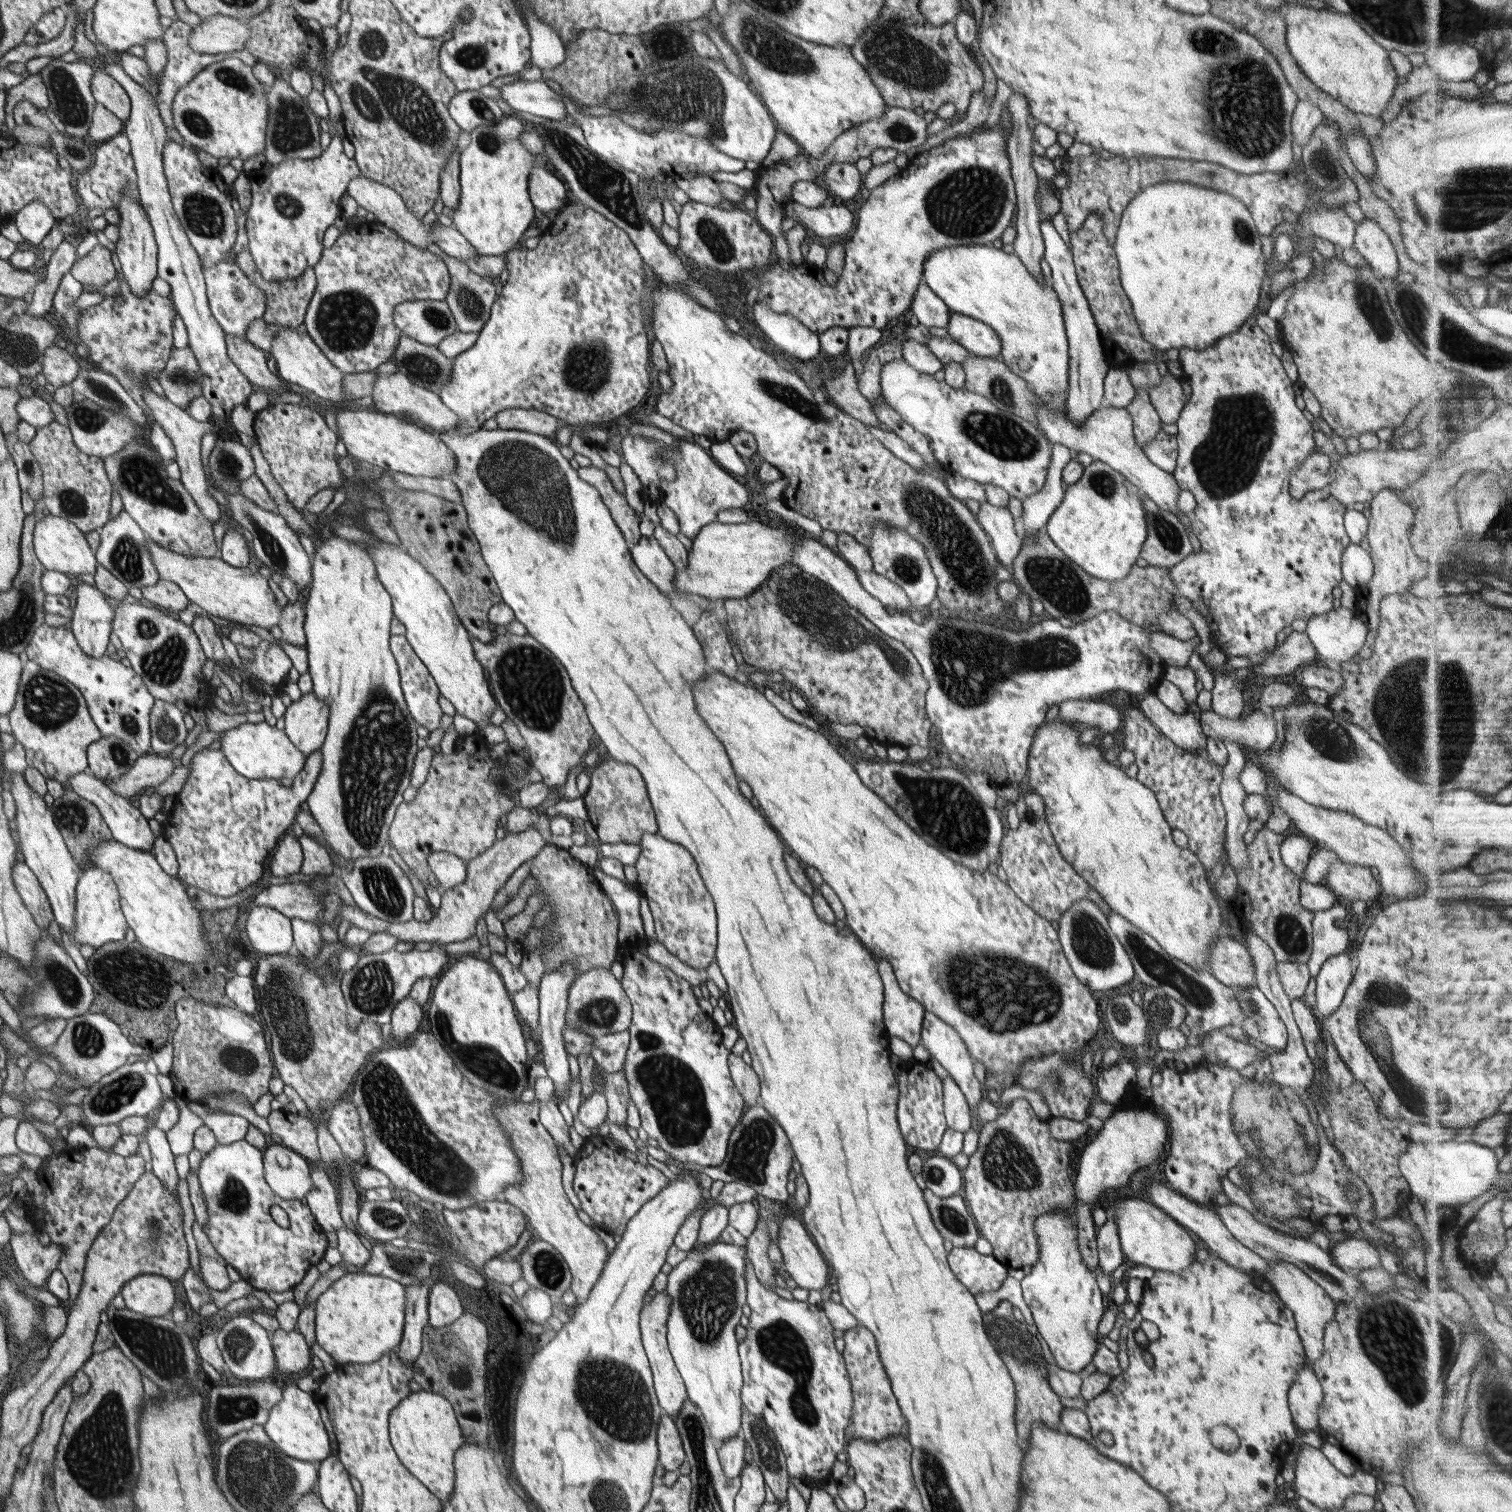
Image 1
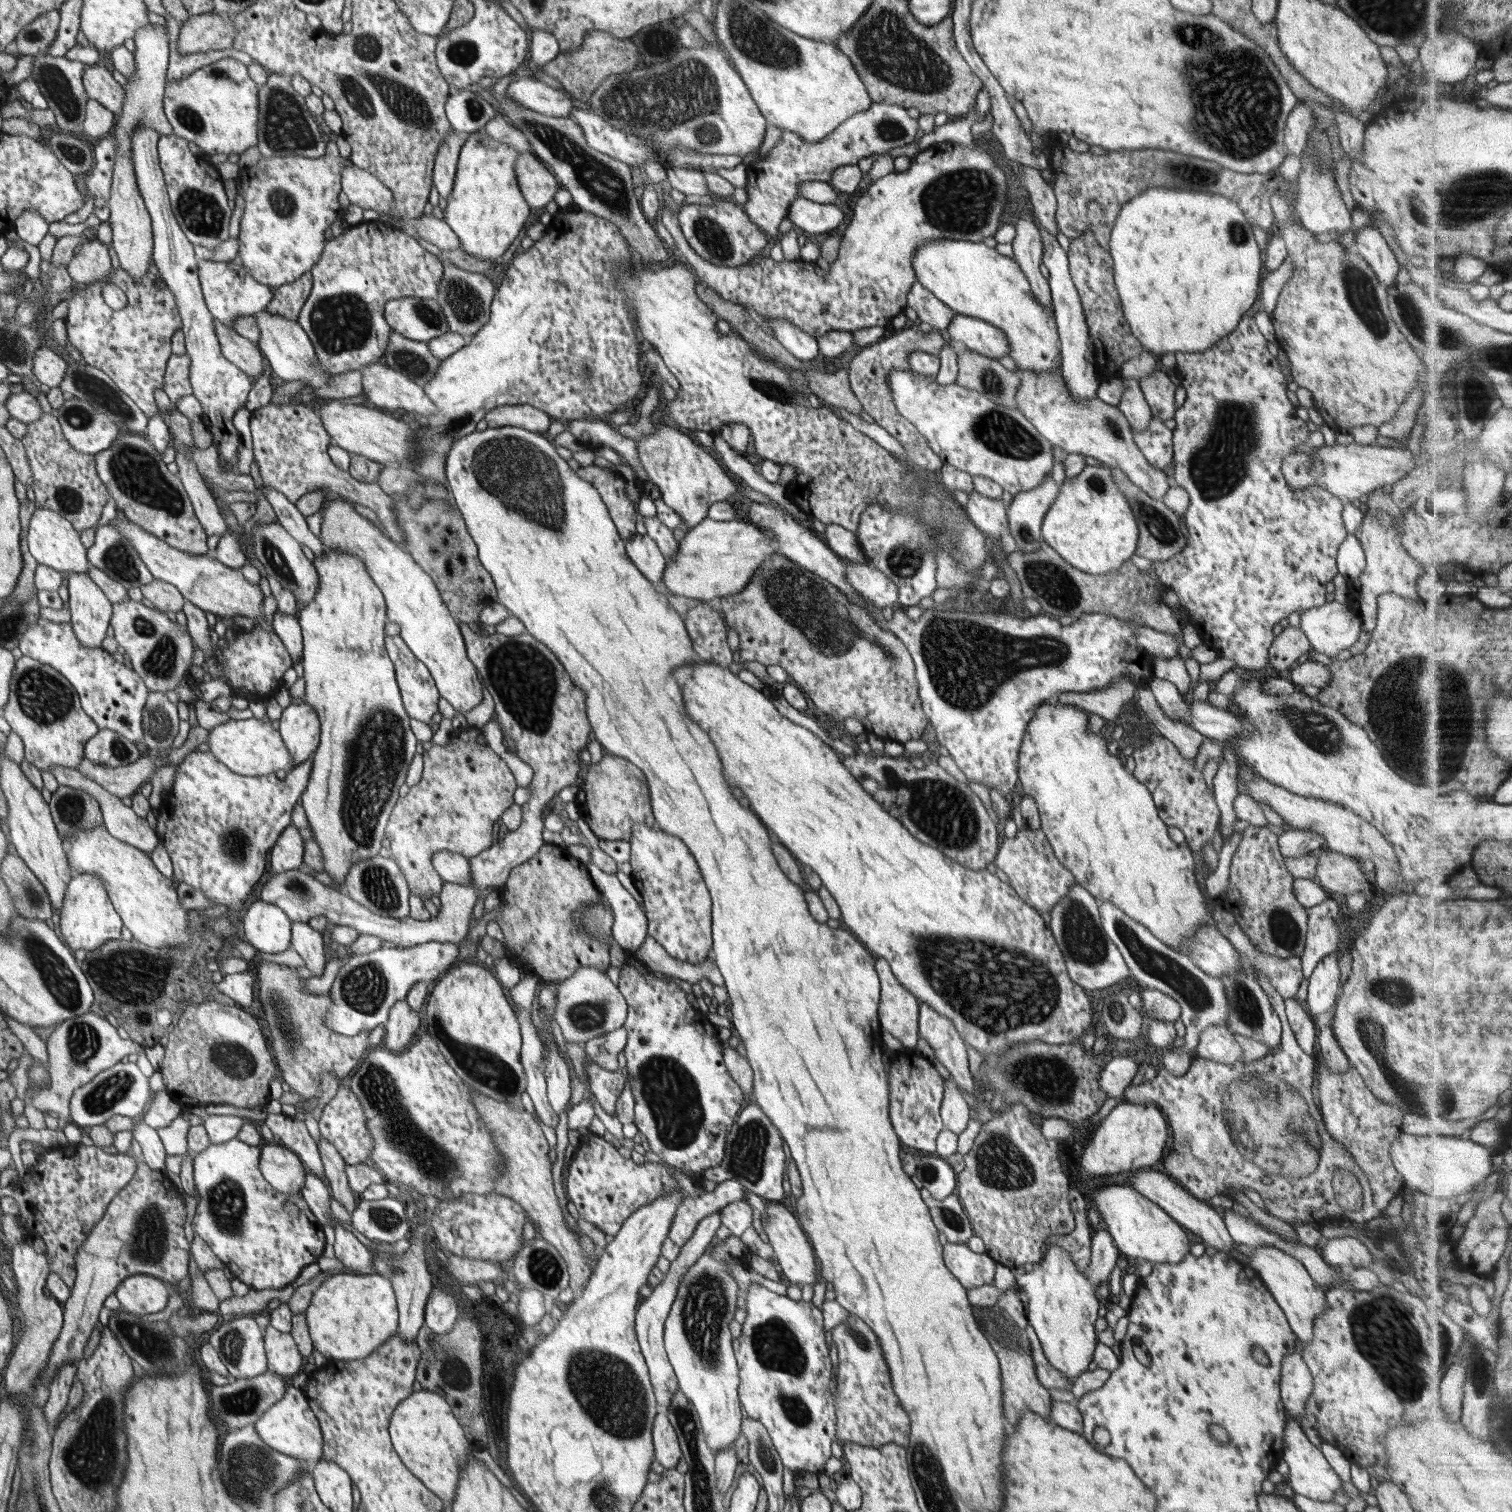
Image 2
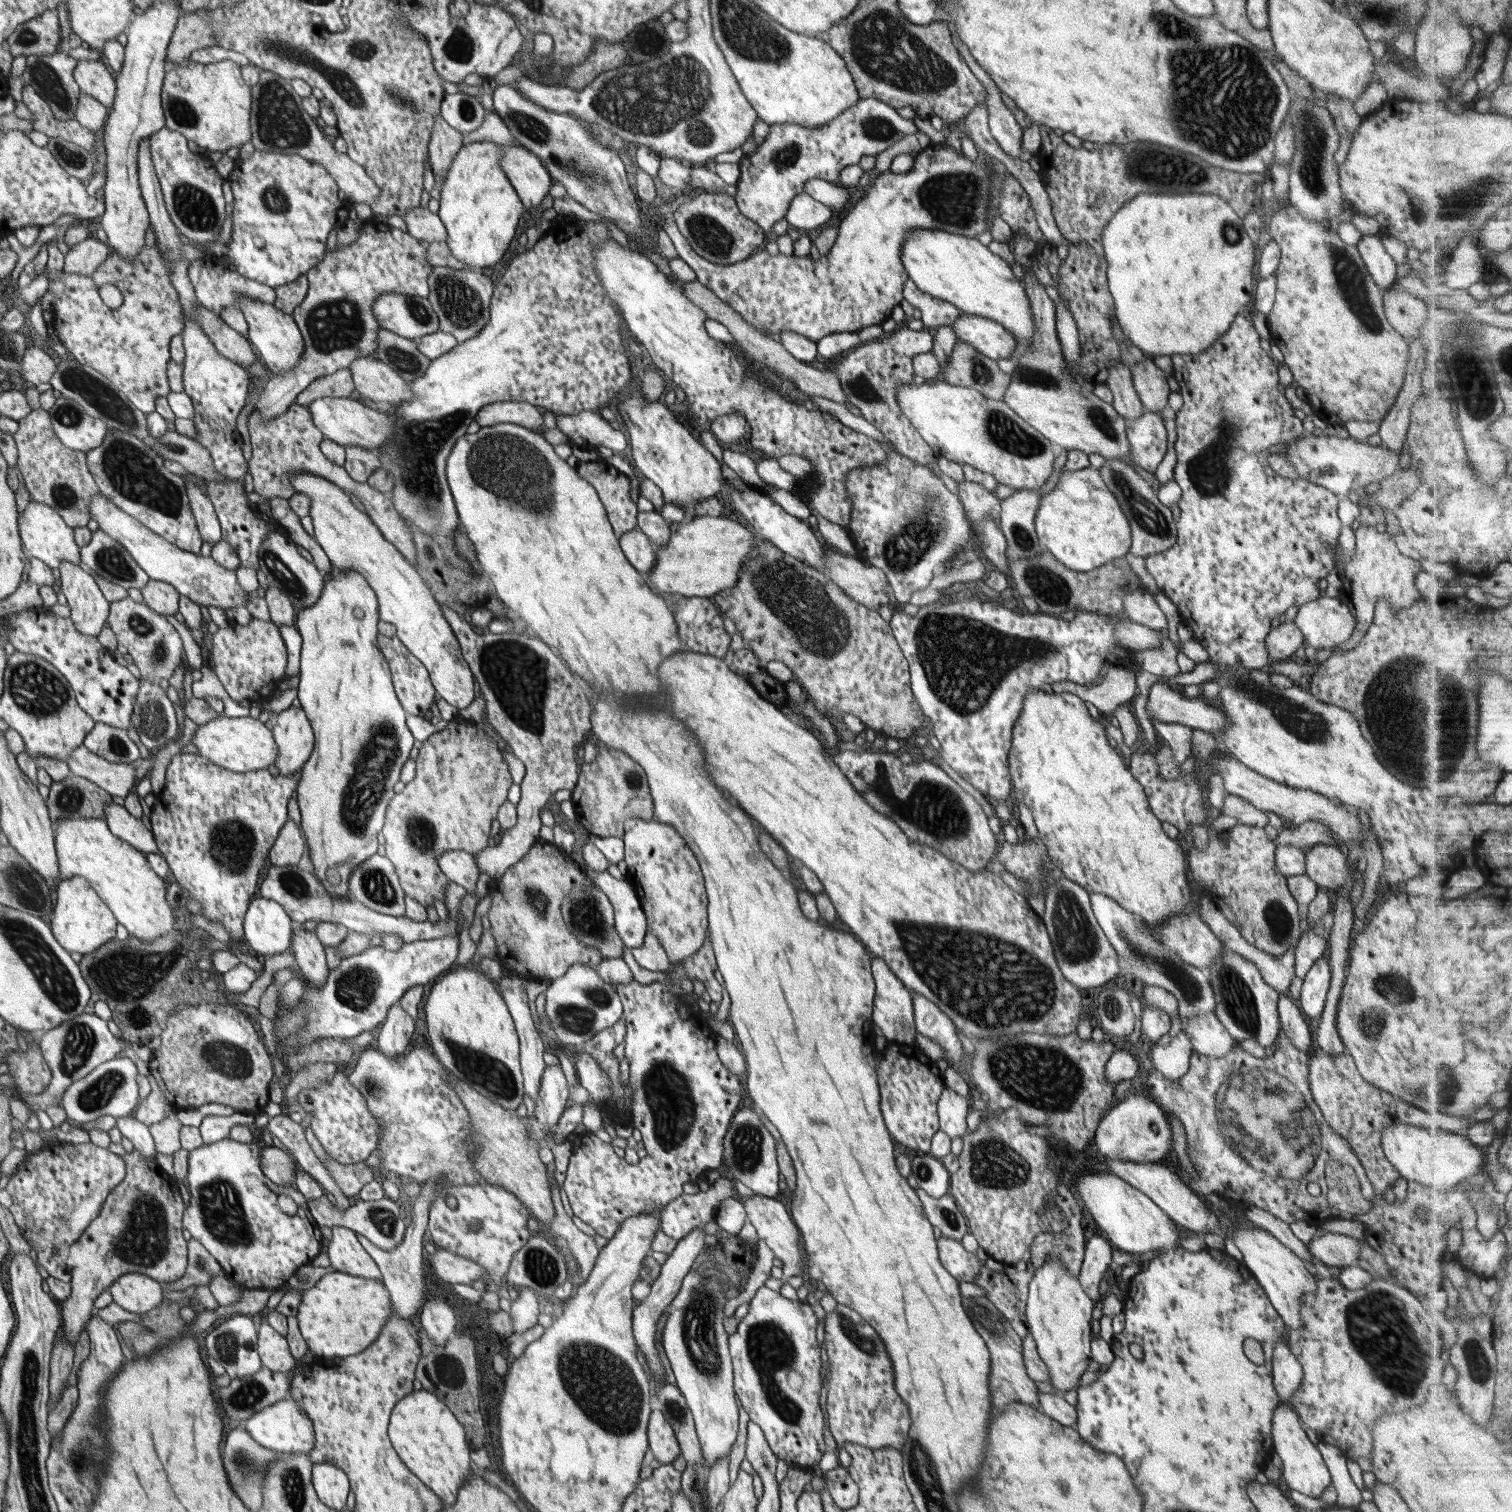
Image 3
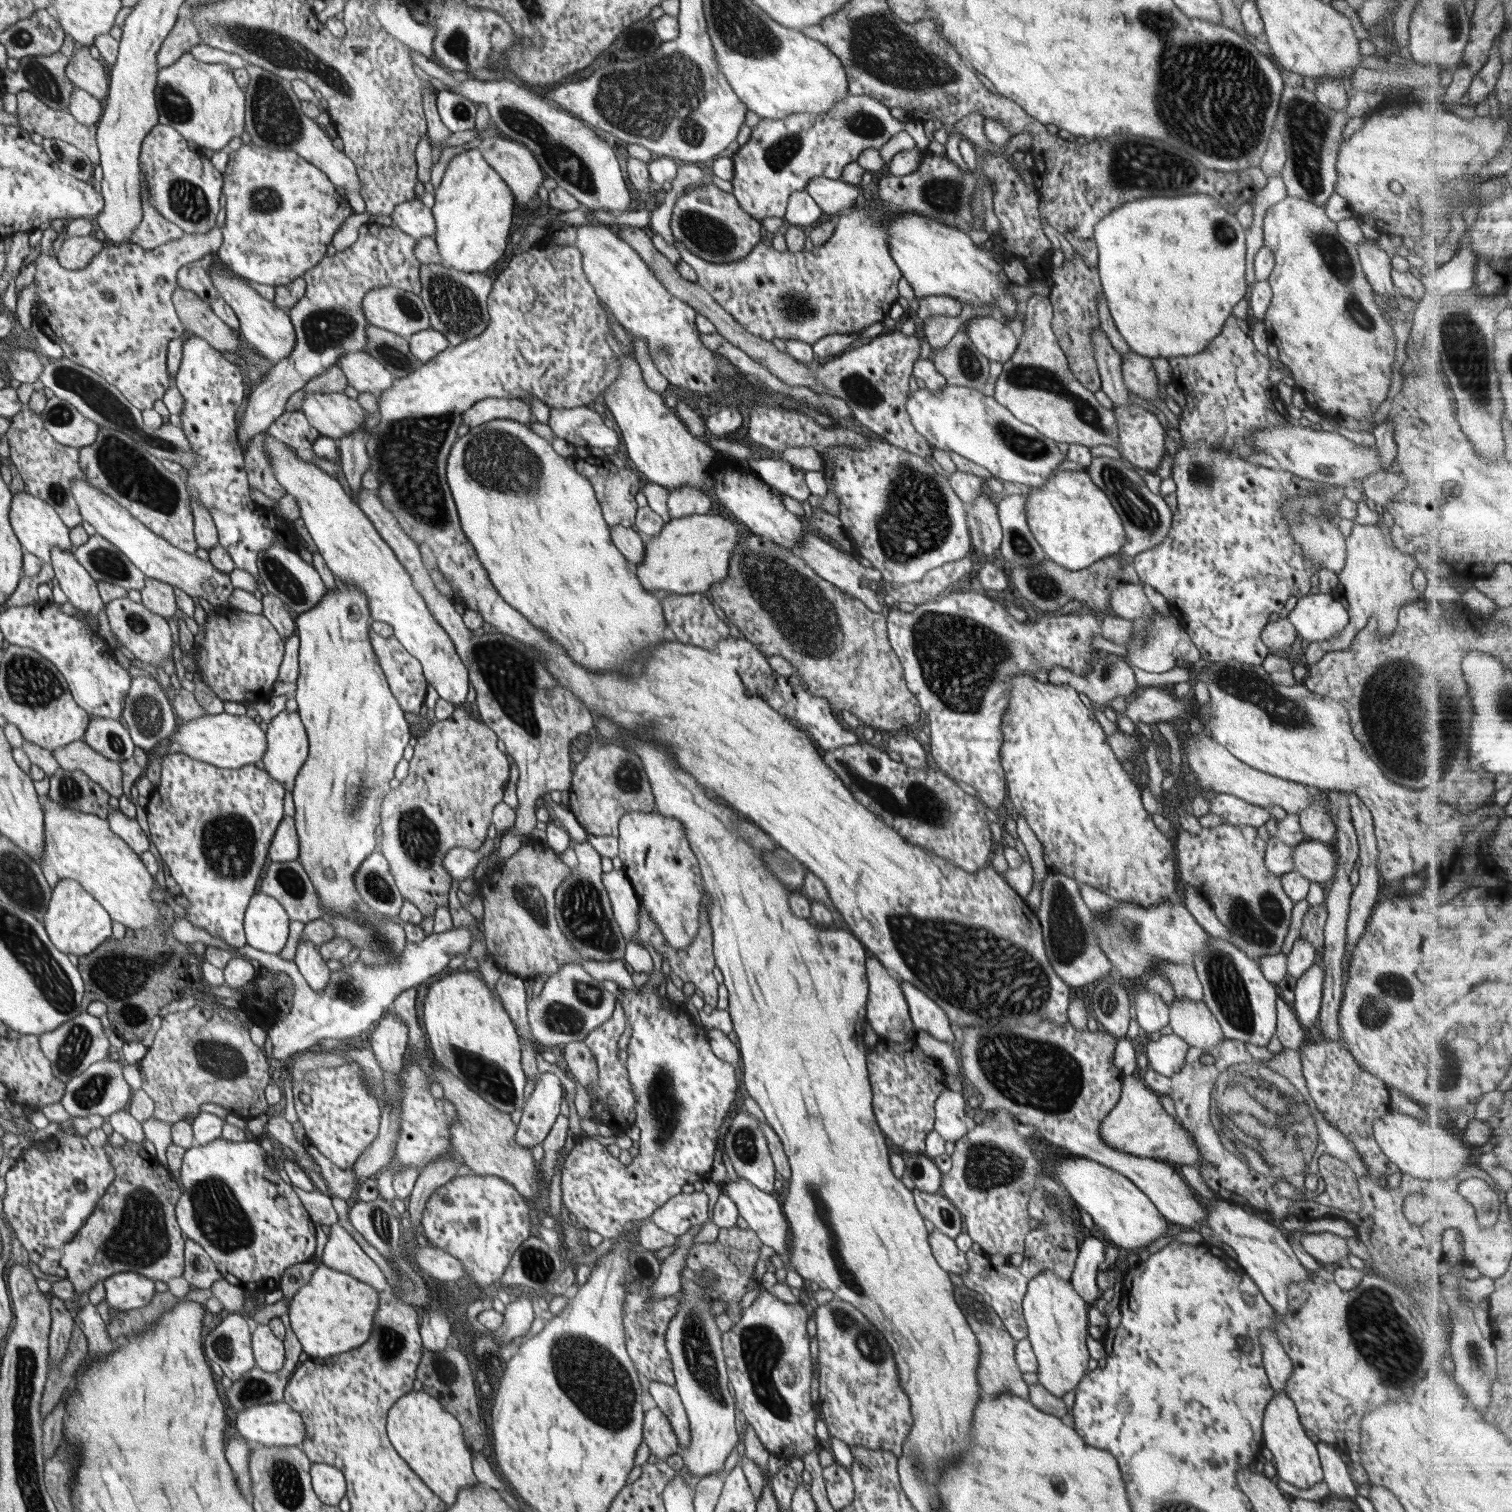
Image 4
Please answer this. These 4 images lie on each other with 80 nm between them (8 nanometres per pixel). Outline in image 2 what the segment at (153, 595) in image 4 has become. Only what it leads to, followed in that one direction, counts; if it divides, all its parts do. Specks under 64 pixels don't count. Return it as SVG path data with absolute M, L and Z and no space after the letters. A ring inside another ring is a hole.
M161 580L152 581L141 587L144 601L153 608L166 612L183 610L185 597L177 586Z

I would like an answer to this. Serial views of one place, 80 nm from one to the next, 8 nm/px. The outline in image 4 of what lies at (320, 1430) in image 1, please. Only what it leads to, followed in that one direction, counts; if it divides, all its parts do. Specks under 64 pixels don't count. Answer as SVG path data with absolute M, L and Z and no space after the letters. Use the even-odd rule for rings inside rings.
M284 1400L240 1410L236 1430L252 1443L264 1446L301 1447L308 1437L301 1414Z

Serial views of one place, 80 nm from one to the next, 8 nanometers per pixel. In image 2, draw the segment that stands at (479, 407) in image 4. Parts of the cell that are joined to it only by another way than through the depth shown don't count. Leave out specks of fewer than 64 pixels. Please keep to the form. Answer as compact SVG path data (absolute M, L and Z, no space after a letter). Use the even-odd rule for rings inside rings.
M504 405L491 410L485 416L488 427L500 426L525 427L529 431L547 433L552 417L543 410L530 405Z

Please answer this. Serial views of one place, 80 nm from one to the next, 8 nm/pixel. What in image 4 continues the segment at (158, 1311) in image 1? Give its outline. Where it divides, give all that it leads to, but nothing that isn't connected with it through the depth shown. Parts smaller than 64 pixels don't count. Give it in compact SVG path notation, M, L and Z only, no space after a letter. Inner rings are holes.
M119 1273L102 1283L106 1292L105 1306L117 1310L144 1308L156 1296L154 1282L145 1275Z

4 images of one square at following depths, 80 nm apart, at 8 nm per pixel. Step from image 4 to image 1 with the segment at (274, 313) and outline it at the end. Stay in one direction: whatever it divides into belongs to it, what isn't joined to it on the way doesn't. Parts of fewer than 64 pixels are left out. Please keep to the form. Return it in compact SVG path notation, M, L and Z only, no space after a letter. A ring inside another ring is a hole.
M280 327L276 331L271 350L268 350L268 357L276 358L278 376L287 383L296 384L314 393L318 398L338 404L348 404L348 396L342 390L343 378L346 374L336 366L330 358L323 353L321 347L313 341L310 335L298 334L290 327Z

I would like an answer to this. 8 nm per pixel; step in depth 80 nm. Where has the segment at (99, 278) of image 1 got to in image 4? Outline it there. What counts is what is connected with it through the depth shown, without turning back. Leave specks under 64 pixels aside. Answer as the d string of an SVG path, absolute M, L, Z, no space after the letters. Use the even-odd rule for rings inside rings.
M69 236L66 239L60 252L56 253L57 262L67 270L82 270L90 261L102 251L105 242L91 236Z

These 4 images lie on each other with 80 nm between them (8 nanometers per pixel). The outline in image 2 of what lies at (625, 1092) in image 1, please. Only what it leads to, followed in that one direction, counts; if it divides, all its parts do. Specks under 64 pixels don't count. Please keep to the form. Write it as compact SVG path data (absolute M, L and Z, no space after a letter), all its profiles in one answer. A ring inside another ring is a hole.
M623 1051L618 1054L618 1063L620 1066L616 1071L604 1070L589 1060L584 1066L587 1076L590 1078L587 1090L594 1094L598 1104L602 1106L602 1110L612 1115L616 1114L616 1102L622 1096L624 1082L626 1082L622 1073L622 1070L627 1067L627 1060Z

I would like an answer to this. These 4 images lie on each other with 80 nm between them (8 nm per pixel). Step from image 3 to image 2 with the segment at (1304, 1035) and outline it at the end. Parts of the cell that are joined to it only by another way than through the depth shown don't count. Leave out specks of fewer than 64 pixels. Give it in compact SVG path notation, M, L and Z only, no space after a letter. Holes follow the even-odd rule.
M1285 998L1285 1007L1288 1026L1294 1031L1300 1048L1306 1054L1313 1056L1314 1044L1317 1040L1314 1018L1306 1010L1304 1004L1296 1001L1296 998Z

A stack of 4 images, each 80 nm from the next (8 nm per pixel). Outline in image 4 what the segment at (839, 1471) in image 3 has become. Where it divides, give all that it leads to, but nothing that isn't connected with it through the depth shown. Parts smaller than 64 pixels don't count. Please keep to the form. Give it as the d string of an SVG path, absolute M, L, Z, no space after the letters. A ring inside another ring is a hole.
M835 1462L823 1468L823 1477L828 1500L837 1511L854 1502L854 1484L847 1467Z

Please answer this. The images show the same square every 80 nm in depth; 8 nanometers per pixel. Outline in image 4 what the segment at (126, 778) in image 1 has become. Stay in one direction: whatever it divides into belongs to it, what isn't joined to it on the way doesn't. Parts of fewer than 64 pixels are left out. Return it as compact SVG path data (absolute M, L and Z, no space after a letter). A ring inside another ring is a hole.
M83 740L72 742L69 746L50 752L62 770L66 772L80 770L109 790L110 795L118 798L123 796L120 764L94 751Z

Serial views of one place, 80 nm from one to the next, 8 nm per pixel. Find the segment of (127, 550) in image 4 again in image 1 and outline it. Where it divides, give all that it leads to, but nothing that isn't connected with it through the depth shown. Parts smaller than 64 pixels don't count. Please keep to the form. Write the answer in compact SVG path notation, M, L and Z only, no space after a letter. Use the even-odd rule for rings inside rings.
M152 540L148 541L147 546L155 567L161 572L161 577L164 580L175 582L181 587L192 603L201 606L208 614L241 624L260 626L260 628L268 629L272 628L272 626L279 626L284 607L278 606L276 594L270 589L268 580L259 571L252 571L248 567L238 568L230 566L230 563L224 562L219 556L214 558L182 556Z

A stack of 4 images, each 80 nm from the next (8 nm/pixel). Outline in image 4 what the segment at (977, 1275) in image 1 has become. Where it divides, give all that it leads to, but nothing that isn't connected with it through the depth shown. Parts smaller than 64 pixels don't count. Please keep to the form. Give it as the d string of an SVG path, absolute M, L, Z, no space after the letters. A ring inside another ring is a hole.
M934 1230L928 1233L928 1242L934 1258L945 1272L966 1275L966 1270L970 1268L970 1265L966 1260L966 1253L958 1249L954 1239Z

